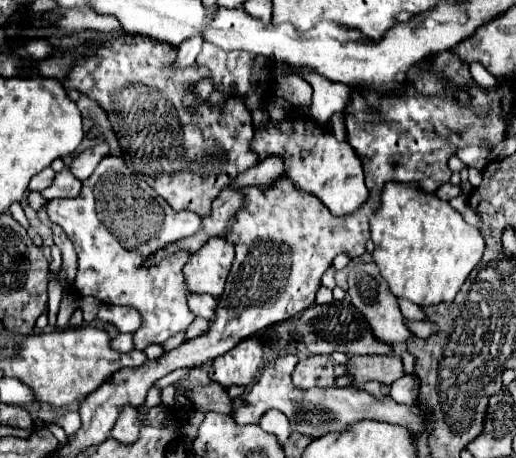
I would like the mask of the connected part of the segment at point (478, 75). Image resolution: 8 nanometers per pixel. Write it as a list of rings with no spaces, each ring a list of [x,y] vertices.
[[[473,63],[473,65],[471,65],[471,77],[473,77],[473,81],[475,81],[481,89],[491,89],[491,87],[495,87],[495,83],[497,83],[497,79],[495,79],[485,67],[481,67],[481,63]]]

